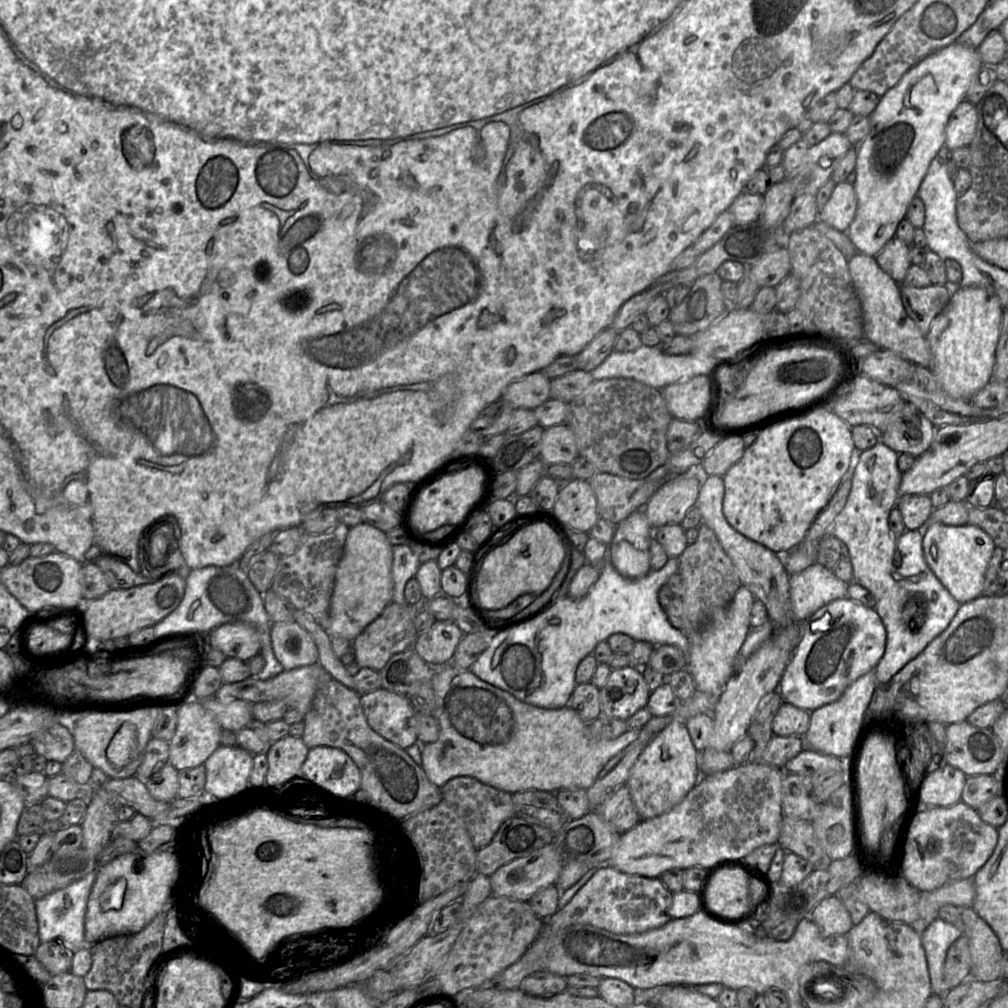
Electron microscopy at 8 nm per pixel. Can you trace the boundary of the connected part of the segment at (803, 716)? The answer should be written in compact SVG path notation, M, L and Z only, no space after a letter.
M783 703L772 721L773 735L803 736L809 729L810 712L789 703Z

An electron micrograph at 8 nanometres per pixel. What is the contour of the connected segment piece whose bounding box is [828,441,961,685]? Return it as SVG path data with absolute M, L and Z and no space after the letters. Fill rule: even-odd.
M881 441L861 453L847 502L828 533L847 547L848 559L853 566L853 582L873 595L875 610L886 630L885 652L875 667L877 685L887 685L897 672L917 657L949 626L961 605L926 563L923 530L906 530L897 540L890 531L888 518L899 501L903 474L897 466L898 455ZM896 549L902 557L898 568L893 565Z

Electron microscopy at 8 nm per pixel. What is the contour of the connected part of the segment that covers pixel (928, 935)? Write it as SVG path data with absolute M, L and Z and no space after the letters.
M936 918L922 933L921 942L925 951L932 992L944 996L950 990L944 978L944 963L949 947L962 936L954 924Z

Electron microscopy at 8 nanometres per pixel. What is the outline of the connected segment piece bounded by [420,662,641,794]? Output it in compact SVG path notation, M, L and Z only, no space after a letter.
M451 662L436 667L432 686L436 702L434 717L439 724L439 737L436 742L420 744L421 767L430 782L439 788L455 777L468 776L509 794L587 790L595 783L608 761L635 741L641 731L630 730L614 740L597 739L592 735L589 723L583 721L570 706L544 709L524 703L479 679L469 669L458 668Z

